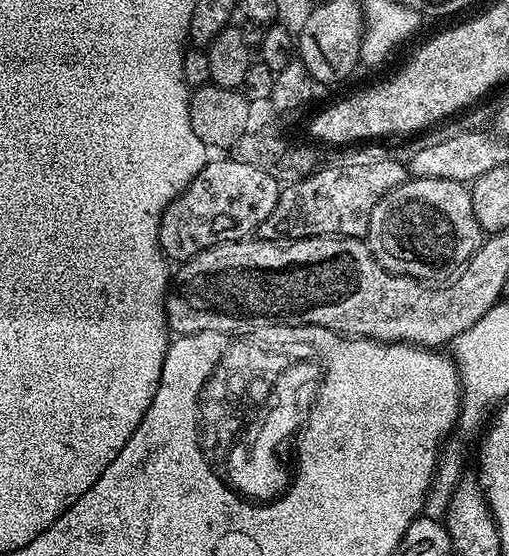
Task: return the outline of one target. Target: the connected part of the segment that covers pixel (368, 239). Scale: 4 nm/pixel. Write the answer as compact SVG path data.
M411 177L372 208L364 241L389 274L407 274L430 284L438 280L434 278L445 279L465 266L482 245L484 231L474 215L467 183Z

